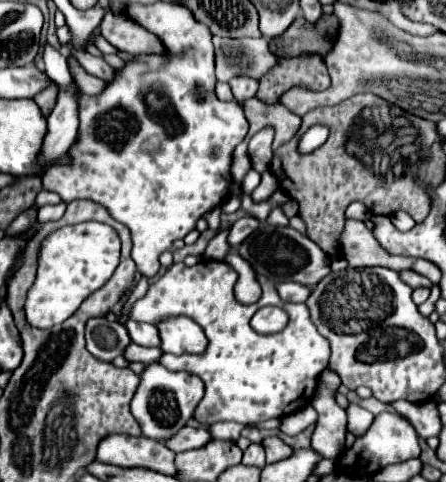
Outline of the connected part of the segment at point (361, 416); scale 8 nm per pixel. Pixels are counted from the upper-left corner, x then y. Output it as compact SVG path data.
M349 403L345 411L347 411L347 421L349 421L347 423L349 433L353 433L355 437L361 437L367 431L367 427L373 423L373 415L369 411L365 411L363 407L353 405L353 403Z

